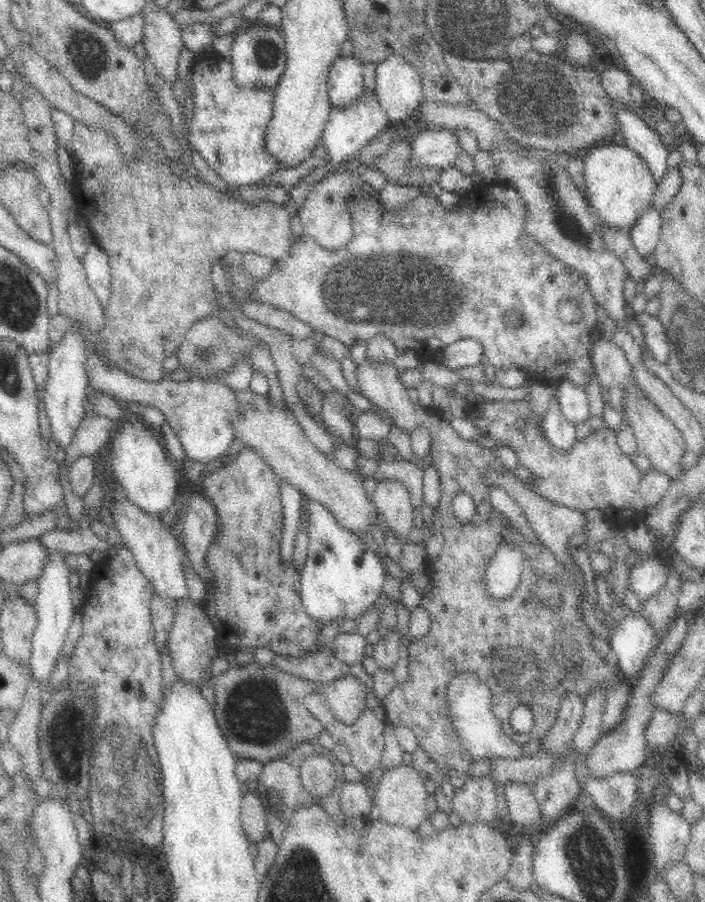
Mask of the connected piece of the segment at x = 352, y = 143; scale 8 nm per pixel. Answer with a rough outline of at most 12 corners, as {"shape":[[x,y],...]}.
{"shape":[[374,90],[333,107],[321,136],[330,162],[289,189],[298,212],[390,122]]}

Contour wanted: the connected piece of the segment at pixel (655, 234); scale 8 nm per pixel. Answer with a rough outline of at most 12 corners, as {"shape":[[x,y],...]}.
{"shape":[[646,208],[630,238],[638,255],[652,261],[661,233],[660,211]]}

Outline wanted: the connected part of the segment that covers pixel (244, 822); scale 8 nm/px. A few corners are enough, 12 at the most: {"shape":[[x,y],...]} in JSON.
{"shape":[[256,792],[241,800],[241,825],[247,842],[269,834],[266,812]]}

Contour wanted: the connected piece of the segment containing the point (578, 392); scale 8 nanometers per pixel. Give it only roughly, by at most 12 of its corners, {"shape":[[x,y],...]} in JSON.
{"shape":[[564,379],[558,405],[572,425],[592,417],[586,386]]}

